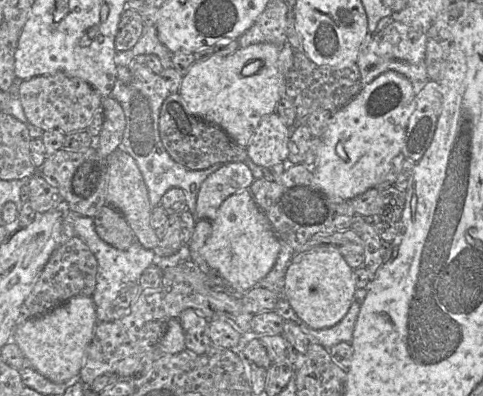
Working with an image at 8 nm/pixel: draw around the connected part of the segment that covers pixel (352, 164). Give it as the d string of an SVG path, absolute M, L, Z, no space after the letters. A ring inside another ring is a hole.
M386 71L364 86L359 94L340 109L325 134L312 170L318 184L332 197L351 200L375 188L388 173L392 160L401 154L407 125L415 110L416 93L412 82L396 71Z

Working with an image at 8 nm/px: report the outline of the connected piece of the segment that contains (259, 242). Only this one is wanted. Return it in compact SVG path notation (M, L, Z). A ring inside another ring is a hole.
M249 189L226 198L211 223L212 231L201 249L201 255L211 272L216 272L224 280L227 289L234 294L244 295L271 271L277 260L281 241L255 203Z

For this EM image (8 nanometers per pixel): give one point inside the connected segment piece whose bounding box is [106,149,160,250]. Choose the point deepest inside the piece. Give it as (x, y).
(126, 191)

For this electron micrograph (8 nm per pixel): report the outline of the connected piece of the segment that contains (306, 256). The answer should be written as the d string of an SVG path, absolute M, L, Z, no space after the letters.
M310 249L297 253L288 264L285 297L296 315L313 329L339 323L355 300L356 285L352 268L335 249Z

